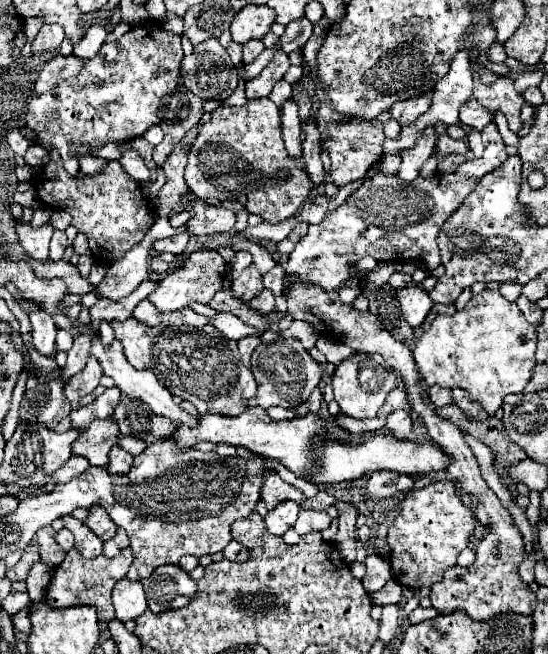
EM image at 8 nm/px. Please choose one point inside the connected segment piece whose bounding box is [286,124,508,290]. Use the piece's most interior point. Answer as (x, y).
(387, 219)

